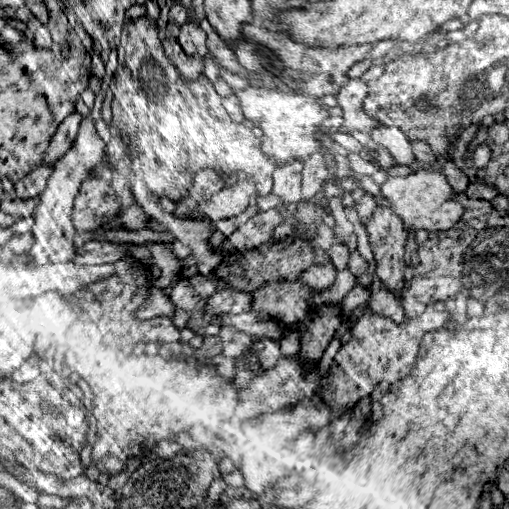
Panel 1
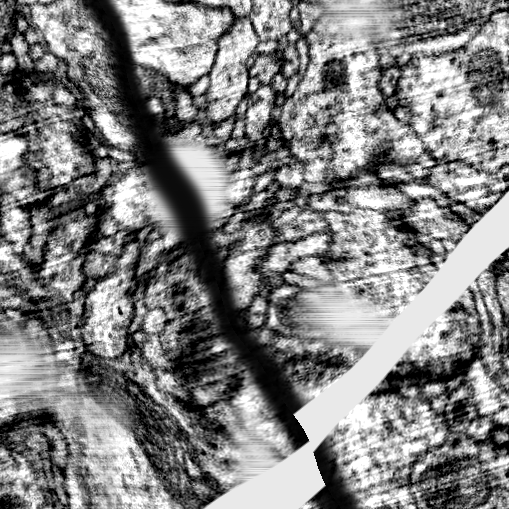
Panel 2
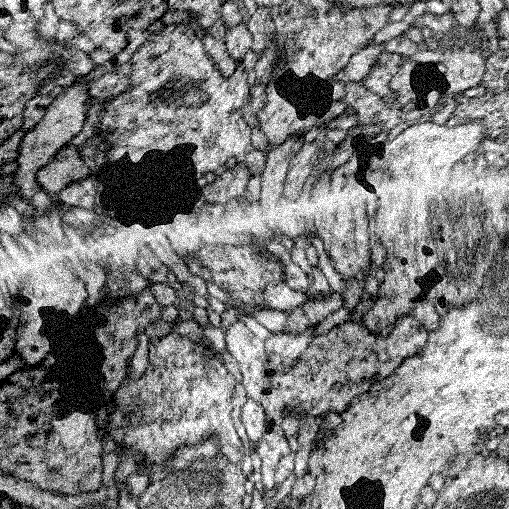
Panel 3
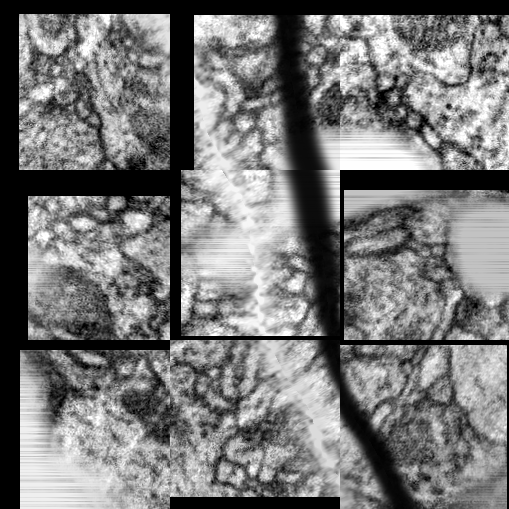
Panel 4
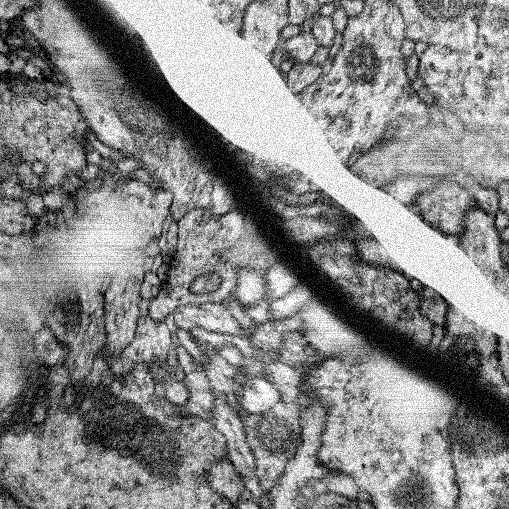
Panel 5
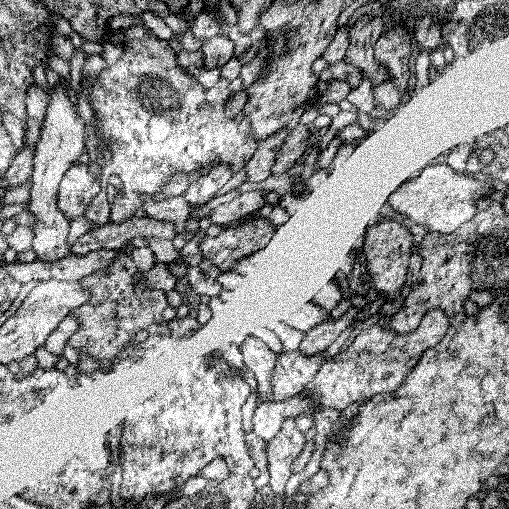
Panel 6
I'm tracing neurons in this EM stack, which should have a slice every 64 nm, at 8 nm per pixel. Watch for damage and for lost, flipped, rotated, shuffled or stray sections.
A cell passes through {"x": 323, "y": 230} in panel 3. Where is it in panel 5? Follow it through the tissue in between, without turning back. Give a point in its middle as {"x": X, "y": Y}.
{"x": 122, "y": 302}

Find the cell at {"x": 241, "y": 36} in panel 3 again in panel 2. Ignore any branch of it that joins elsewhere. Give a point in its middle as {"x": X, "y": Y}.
{"x": 266, "y": 68}

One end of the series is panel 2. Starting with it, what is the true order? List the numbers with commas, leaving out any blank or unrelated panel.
2, 5, 4, 1, 6, 3

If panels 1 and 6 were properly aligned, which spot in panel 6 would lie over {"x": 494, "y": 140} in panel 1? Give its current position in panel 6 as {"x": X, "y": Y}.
{"x": 498, "y": 142}

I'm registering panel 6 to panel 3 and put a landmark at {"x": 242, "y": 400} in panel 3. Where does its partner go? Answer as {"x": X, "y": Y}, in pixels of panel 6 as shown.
{"x": 256, "y": 408}

